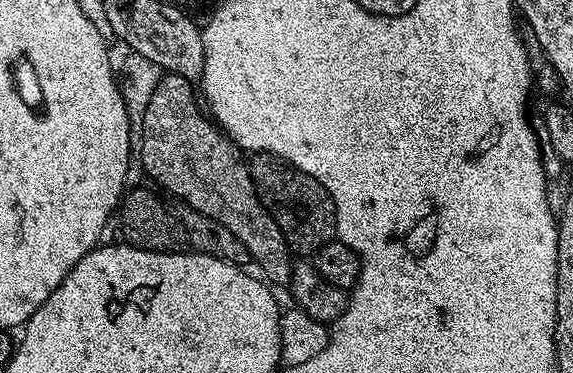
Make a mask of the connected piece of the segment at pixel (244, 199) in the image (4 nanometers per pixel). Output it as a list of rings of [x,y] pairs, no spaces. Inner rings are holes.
[[[167,73],[160,78],[157,89],[153,97],[149,97],[149,105],[143,114],[141,124],[143,148],[140,151],[138,148],[137,159],[139,157],[143,162],[144,173],[156,183],[154,184],[156,188],[164,187],[169,194],[176,195],[180,199],[183,207],[192,207],[197,213],[213,217],[213,221],[225,225],[225,229],[229,229],[229,233],[233,233],[233,237],[237,237],[237,241],[241,241],[241,245],[249,249],[252,264],[263,270],[262,278],[276,288],[286,288],[291,282],[293,252],[288,247],[281,229],[277,229],[277,221],[273,221],[273,217],[261,205],[251,180],[248,164],[238,159],[240,156],[237,154],[235,144],[212,122],[197,98],[196,88],[194,91],[191,87],[194,87],[192,80],[180,75]]]

